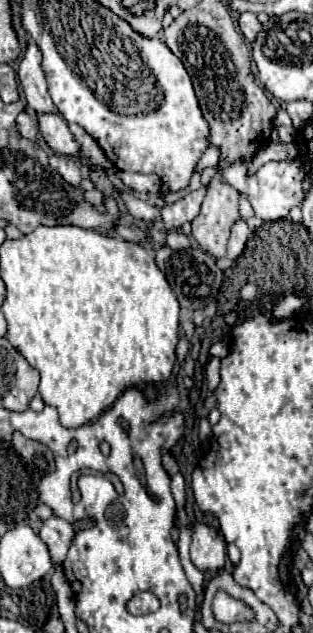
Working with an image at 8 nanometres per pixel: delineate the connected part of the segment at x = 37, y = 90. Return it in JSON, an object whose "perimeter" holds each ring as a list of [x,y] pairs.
{"perimeter":[[[33,42],[25,50],[25,56],[19,64],[17,76],[21,80],[21,86],[23,86],[29,108],[33,108],[37,114],[57,112],[57,108],[55,108],[55,104],[49,96],[49,90],[47,90],[45,74],[41,70],[41,52]]]}

